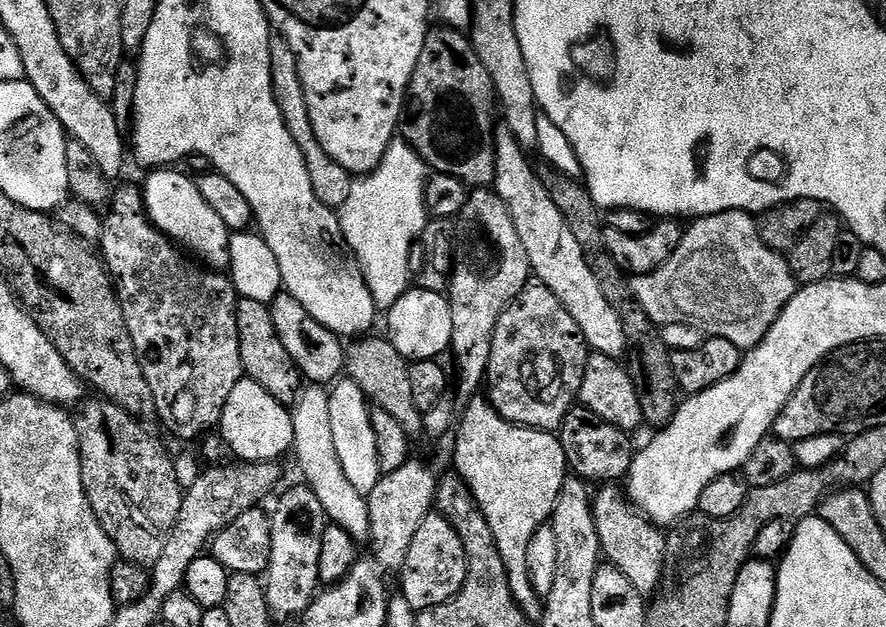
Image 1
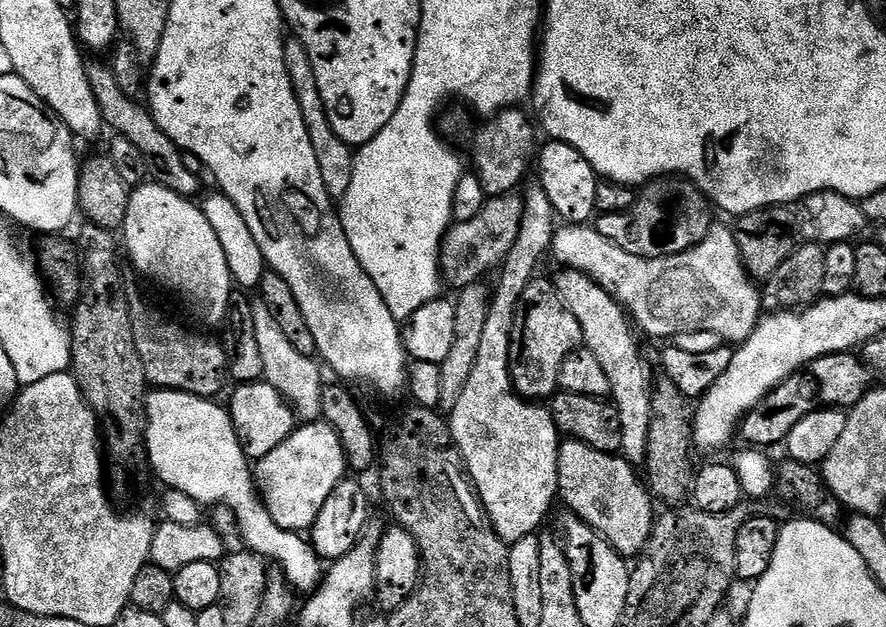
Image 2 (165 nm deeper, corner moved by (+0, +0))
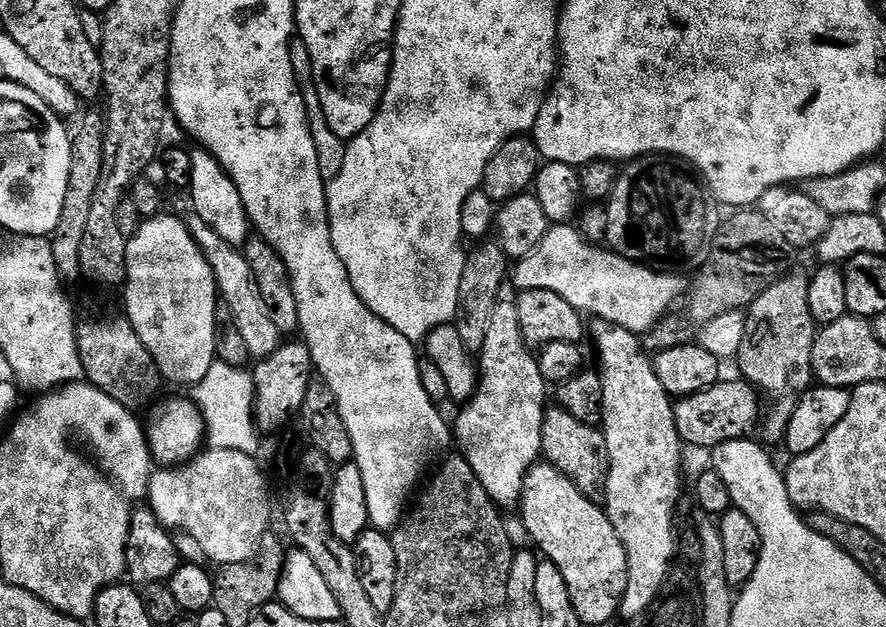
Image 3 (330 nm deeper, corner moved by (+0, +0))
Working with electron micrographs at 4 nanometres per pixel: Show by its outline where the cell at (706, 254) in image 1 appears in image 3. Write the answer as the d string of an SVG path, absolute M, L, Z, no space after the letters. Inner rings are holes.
M571 223L549 227L546 238L542 238L539 246L525 260L519 261L515 265L510 280L511 283L517 284L517 289L520 292L554 290L554 294L562 294L562 298L566 298L566 302L570 302L570 306L574 306L581 314L587 314L589 317L591 317L590 315L600 316L596 318L603 318L605 321L618 324L637 334L651 332L652 327L659 320L663 320L681 303L680 295L683 292L685 295L686 292L683 275L657 270L635 260L627 260L625 256L620 256L607 247L597 246L584 235L579 227L573 226Z

